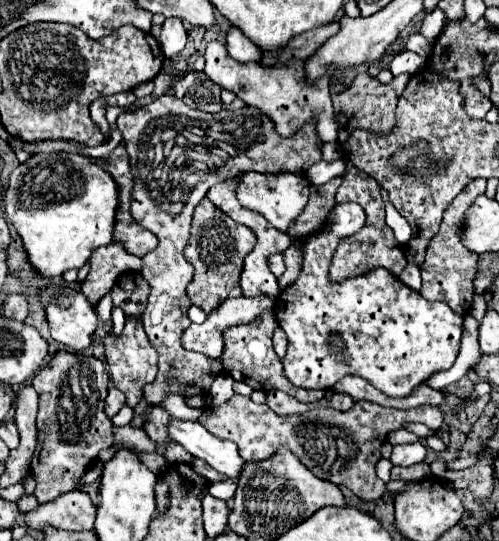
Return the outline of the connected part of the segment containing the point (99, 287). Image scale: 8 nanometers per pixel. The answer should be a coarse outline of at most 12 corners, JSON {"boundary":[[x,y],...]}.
{"boundary":[[117,242],[95,248],[81,292],[91,306],[121,272],[141,272],[141,258]]}

